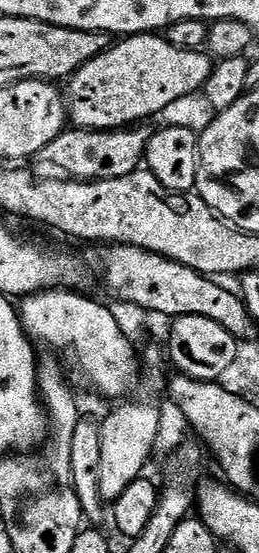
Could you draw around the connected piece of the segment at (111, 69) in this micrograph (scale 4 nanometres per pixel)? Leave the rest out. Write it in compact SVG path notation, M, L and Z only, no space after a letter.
M155 32L132 34L71 75L65 86L67 113L76 127L85 130L127 128L190 94L198 95L209 80L212 65L211 55L203 50L173 48L166 37Z

